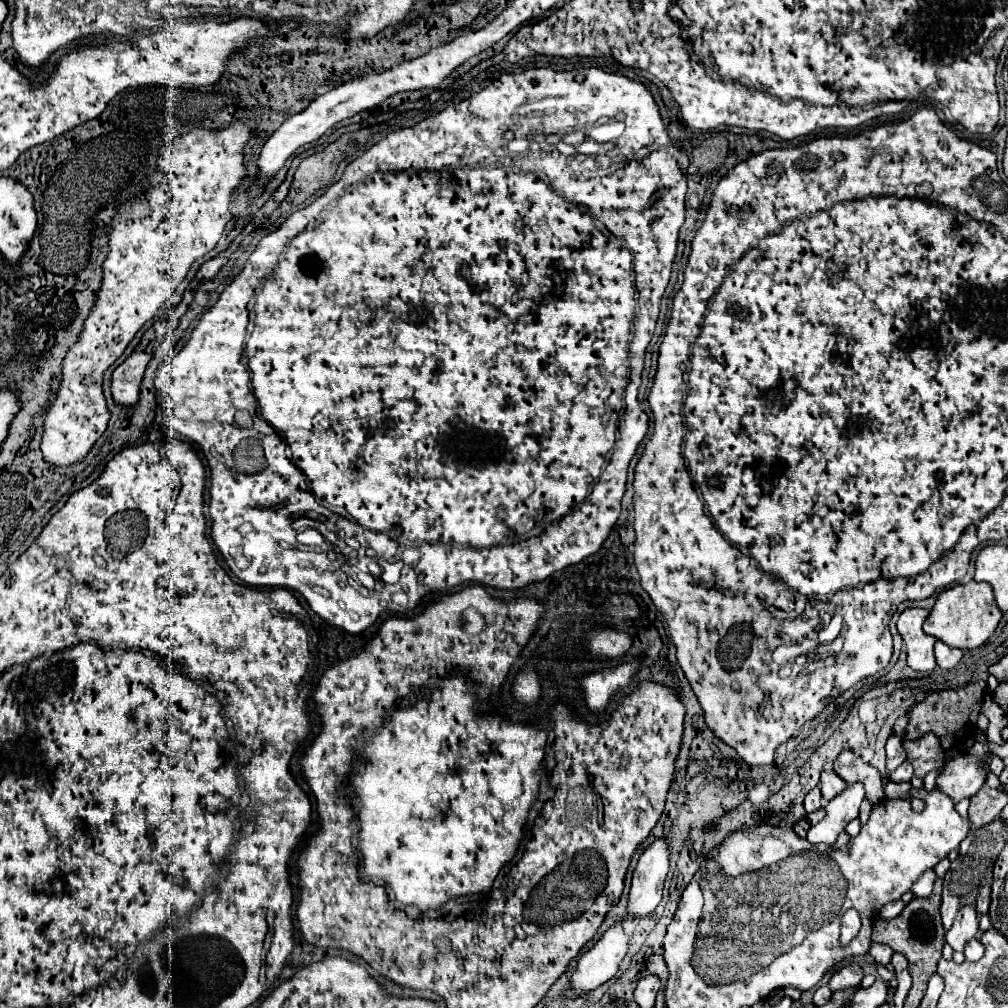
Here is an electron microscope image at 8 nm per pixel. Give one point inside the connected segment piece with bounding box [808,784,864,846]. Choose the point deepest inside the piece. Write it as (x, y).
(839, 811)

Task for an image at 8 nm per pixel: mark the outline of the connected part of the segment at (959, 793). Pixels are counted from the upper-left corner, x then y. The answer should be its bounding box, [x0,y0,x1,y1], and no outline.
[936,754,990,802]

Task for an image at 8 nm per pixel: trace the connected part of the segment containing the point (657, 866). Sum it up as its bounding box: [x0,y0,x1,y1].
[626,838,668,920]

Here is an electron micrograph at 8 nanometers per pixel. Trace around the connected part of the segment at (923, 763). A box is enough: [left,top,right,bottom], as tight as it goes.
[904,732,944,778]

